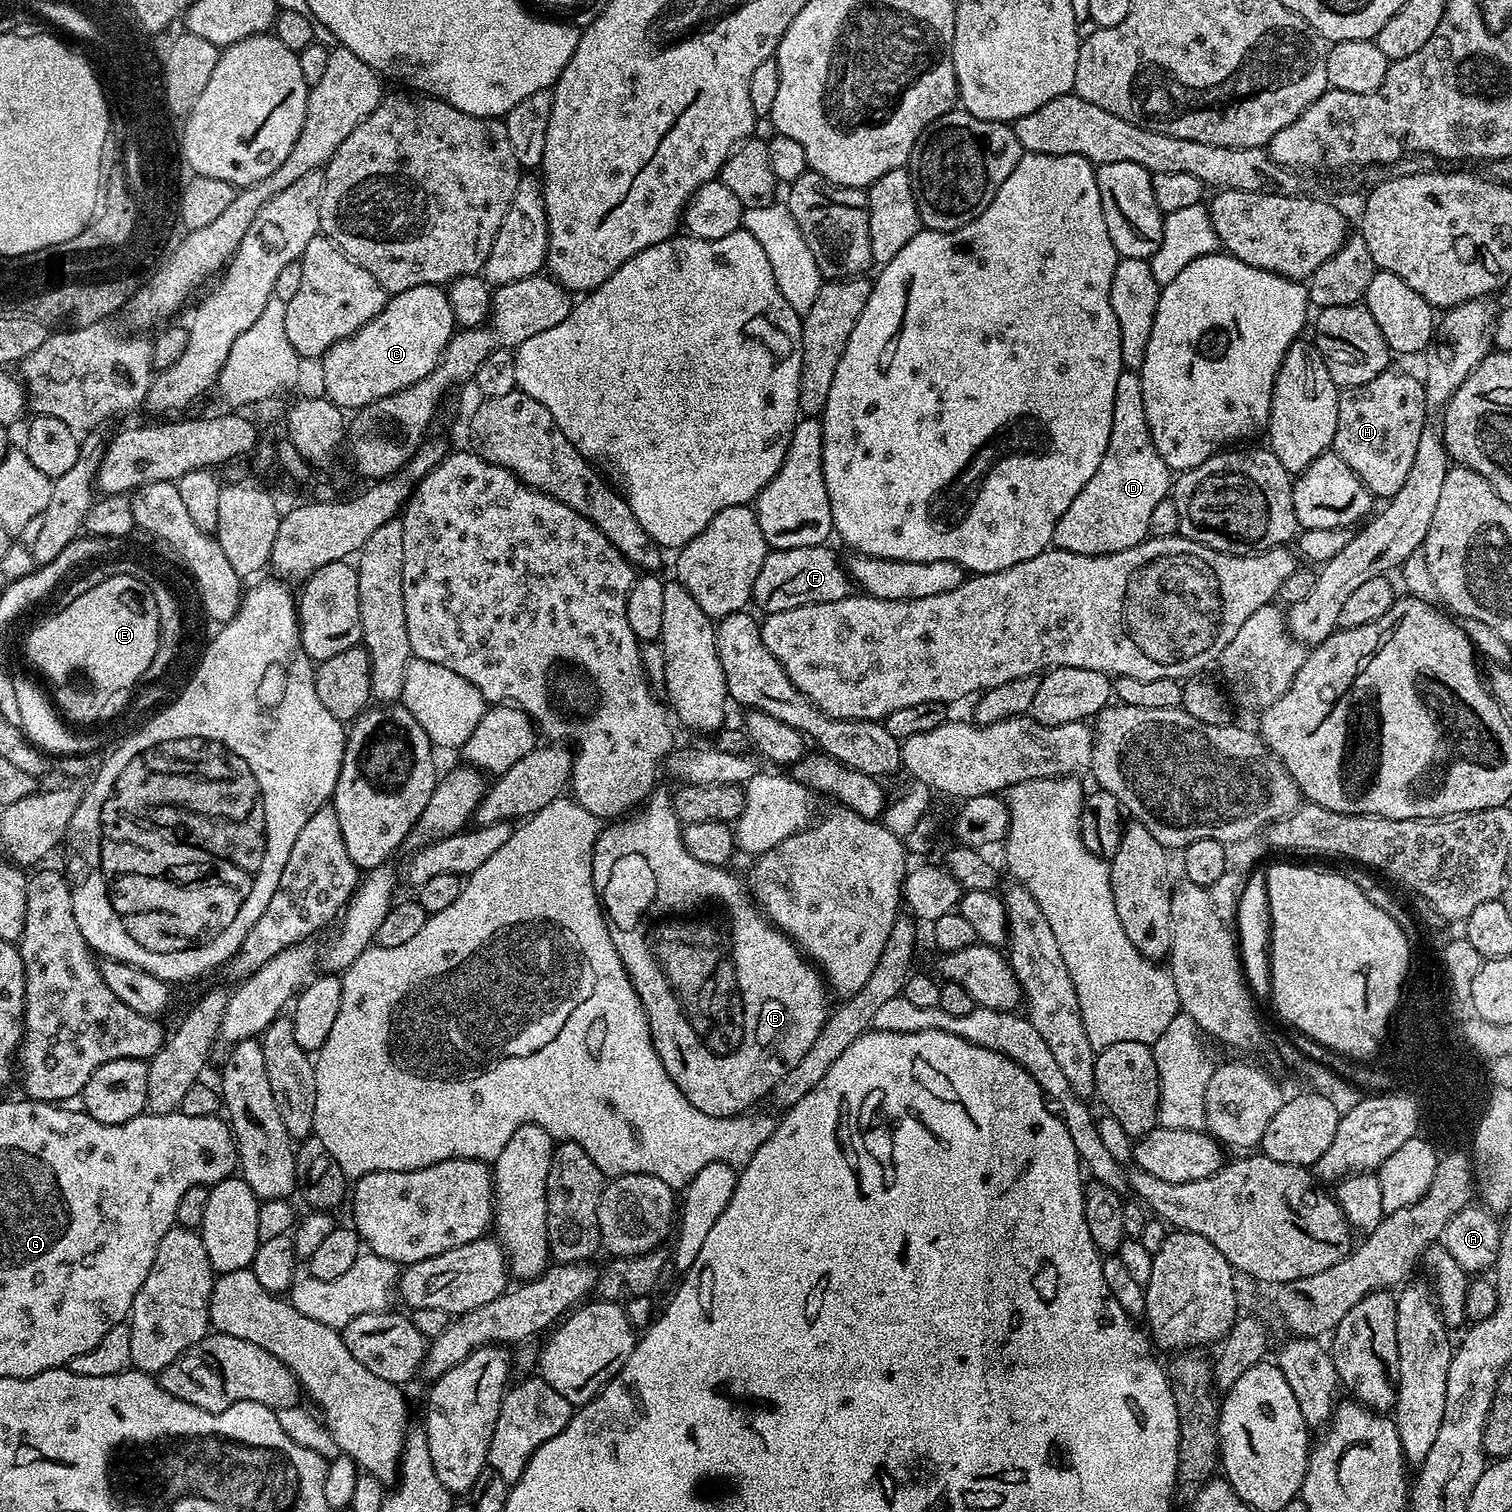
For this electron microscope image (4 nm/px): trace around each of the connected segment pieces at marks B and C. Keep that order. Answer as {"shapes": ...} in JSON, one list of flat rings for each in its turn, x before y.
{"shapes":[[[653,791,639,810,609,823,601,831,592,851,592,883,602,886,598,895,608,921,608,932,612,935,614,946,622,958,624,969,632,979,632,987,636,989,638,998,642,1002,650,1026,652,1045,656,1048,662,1066,666,1066,666,1074,670,1074,678,1090,682,1090,684,1097,694,1106,698,1106,702,1114,735,1118,755,1109,752,1107,763,1096,767,1097,776,1087,776,1083,786,1074,790,1074,794,1066,798,1066,798,1062,802,1062,806,1050,814,1046,814,1038,818,1038,818,1030,822,1030,822,1026,828,1020,829,993,826,991,821,973,809,963,804,953,779,928,773,928,767,916,757,907,745,881,741,877,739,880,734,873,727,872,729,870,727,867,715,868,706,862,698,862,698,858,694,858,690,850,686,850,682,825,676,816,673,797,669,793,667,796,660,791]],[[419,284,410,290,402,290,389,295,384,309,370,322,366,322,353,336,338,341,330,346,322,357,320,372,324,375,324,392,328,403,336,405,341,410,359,410,367,404,373,404,378,398,392,396,408,388,414,382,428,376,436,369,444,354,444,347,450,342,452,333,458,325,450,310,447,291,435,284]]]}

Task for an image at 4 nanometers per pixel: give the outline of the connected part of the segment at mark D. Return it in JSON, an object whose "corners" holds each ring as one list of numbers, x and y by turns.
{"corners":[[1125,370,1120,373,1118,386,1114,386,1114,422,1106,454,1102,454,1094,478,1082,486,1078,498,1070,502,1070,510,1056,523,1052,544,1083,556,1109,556,1133,548,1149,535,1154,508,1169,492,1170,470,1158,454,1148,429,1140,373]]}

